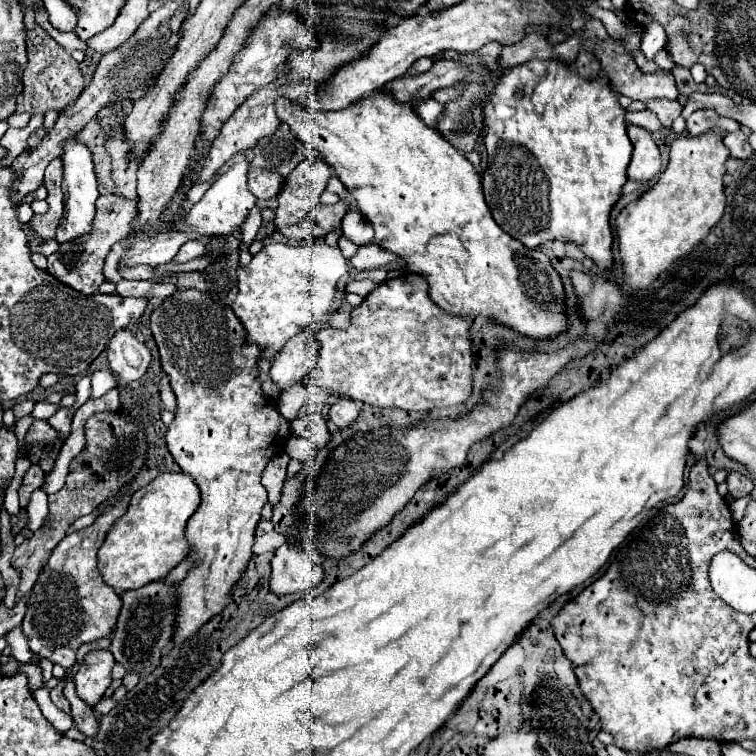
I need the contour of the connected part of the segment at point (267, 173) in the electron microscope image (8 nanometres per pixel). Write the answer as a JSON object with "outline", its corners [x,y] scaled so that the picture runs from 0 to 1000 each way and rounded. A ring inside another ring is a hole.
{"outline":[[[331,218],[328,250],[331,250],[331,255],[336,261],[341,261],[341,263],[360,263],[373,250],[373,242],[376,242],[376,234],[370,229],[362,229],[357,224],[347,224],[347,221]]]}

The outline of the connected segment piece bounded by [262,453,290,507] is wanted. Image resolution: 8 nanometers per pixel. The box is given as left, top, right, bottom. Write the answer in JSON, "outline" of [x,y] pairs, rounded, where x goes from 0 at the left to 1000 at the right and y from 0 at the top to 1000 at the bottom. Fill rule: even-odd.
{"outline":[[[370,599],[352,615],[352,620],[347,626],[347,642],[354,649],[354,665],[360,671],[370,663],[370,649],[373,649],[373,642],[378,636],[378,615],[381,615],[381,610],[384,610],[384,604],[378,599]]]}

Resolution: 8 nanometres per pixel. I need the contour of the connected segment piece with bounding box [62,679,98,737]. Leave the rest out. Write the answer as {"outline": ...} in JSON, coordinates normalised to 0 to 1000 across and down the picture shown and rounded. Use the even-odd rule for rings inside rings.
{"outline":[[[82,898],[85,901],[85,919],[87,925],[93,927],[93,946],[103,962],[103,967],[114,975],[124,975],[127,972],[127,962],[130,962],[130,954],[124,948],[124,940],[122,935],[116,935],[103,919],[101,919],[101,911],[98,911],[98,901],[95,898]]]}

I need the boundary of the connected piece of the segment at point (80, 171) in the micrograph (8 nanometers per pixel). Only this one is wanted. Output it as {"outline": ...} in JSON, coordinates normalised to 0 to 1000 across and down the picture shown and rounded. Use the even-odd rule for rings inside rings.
{"outline":[[[93,184],[85,189],[85,239],[82,239],[82,253],[85,253],[85,284],[79,290],[79,300],[74,303],[74,319],[95,319],[106,311],[114,311],[114,306],[122,306],[122,290],[124,290],[124,269],[130,263],[130,242],[124,231],[124,218],[122,208],[114,192],[103,189],[101,184]]]}

